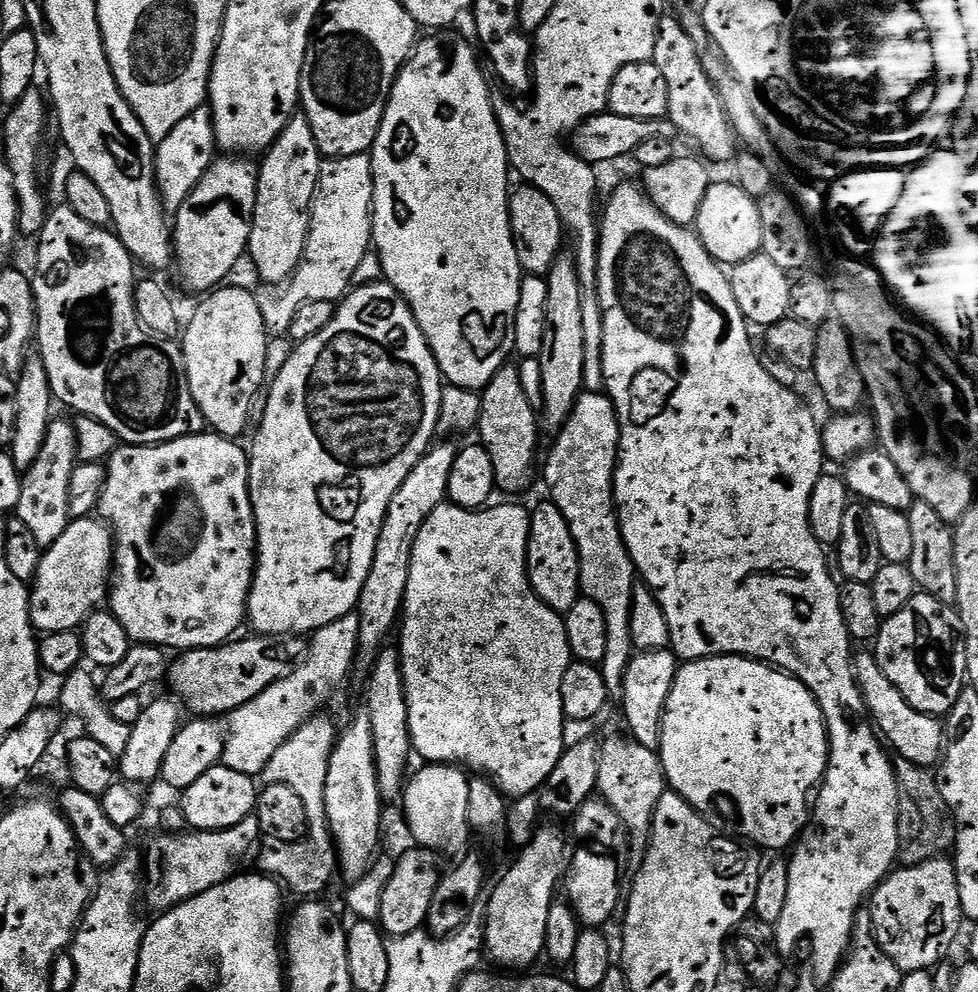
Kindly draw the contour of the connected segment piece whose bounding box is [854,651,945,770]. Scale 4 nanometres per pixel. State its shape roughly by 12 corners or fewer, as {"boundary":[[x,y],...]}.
{"boundary":[[871,651],[854,656],[867,715],[917,769],[942,755],[945,725],[911,708]]}

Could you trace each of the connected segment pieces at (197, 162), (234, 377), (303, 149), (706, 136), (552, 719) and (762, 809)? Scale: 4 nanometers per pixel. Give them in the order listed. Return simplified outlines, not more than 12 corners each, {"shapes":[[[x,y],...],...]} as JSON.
{"shapes":[[[191,112],[155,145],[156,187],[178,206],[206,175],[216,135]],[[209,291],[187,317],[190,394],[215,435],[240,438],[265,387],[266,312]],[[303,114],[263,153],[247,255],[283,285],[322,157]],[[675,15],[656,22],[651,61],[668,119],[713,165],[736,144],[699,50]],[[439,504],[398,624],[415,755],[508,798],[566,747],[529,509]],[[746,656],[677,671],[667,787],[795,845],[828,765],[812,692]]]}

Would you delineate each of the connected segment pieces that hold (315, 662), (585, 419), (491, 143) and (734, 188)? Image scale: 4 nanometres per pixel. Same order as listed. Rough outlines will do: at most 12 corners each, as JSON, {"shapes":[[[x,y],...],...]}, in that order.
{"shapes":[[[353,614],[227,713],[223,767],[259,777],[358,660]],[[581,391],[544,480],[578,550],[583,599],[606,618],[599,662],[624,698],[638,573],[612,478],[616,407]],[[456,30],[372,143],[372,242],[449,385],[513,351],[510,165]],[[735,182],[709,183],[694,231],[731,266],[760,252],[756,200]]]}

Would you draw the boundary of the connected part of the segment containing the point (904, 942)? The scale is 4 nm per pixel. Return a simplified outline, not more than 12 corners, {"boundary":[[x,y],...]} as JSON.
{"boundary":[[956,865],[889,872],[872,932],[901,972],[935,969],[960,932]]}

